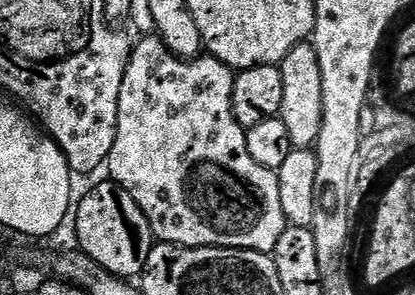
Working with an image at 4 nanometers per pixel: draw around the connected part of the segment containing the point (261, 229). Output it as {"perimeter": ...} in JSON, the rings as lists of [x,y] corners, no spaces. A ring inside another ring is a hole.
{"perimeter":[[[143,35],[130,50],[130,61],[124,70],[124,82],[120,82],[120,102],[118,103],[118,121],[116,122],[116,142],[112,142],[108,169],[109,179],[118,184],[128,194],[132,194],[132,202],[144,210],[144,218],[148,218],[148,226],[154,232],[155,241],[164,244],[178,244],[182,248],[247,248],[253,252],[273,253],[276,242],[280,242],[280,234],[284,234],[287,222],[284,210],[280,207],[280,186],[278,173],[260,166],[260,162],[248,154],[246,129],[236,122],[236,114],[232,110],[232,86],[235,69],[229,68],[215,56],[203,54],[193,60],[182,60],[157,35]]]}

